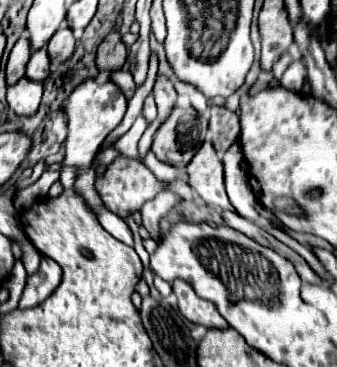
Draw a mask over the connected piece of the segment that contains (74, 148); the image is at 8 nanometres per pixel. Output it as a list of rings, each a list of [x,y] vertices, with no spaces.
[[[85,79],[83,83],[79,83],[73,93],[69,95],[65,107],[63,107],[65,115],[67,115],[67,139],[65,139],[65,159],[63,159],[63,167],[75,167],[77,169],[77,177],[75,177],[75,185],[73,189],[85,199],[85,203],[89,203],[89,207],[93,209],[93,213],[97,215],[97,221],[103,225],[103,229],[111,229],[111,235],[125,243],[125,245],[133,245],[133,235],[127,227],[127,223],[111,213],[101,197],[95,191],[95,169],[93,169],[93,159],[101,149],[101,143],[105,141],[105,137],[121,123],[125,111],[127,111],[127,99],[123,97],[121,89],[111,83],[111,81],[97,81],[97,79]]]

